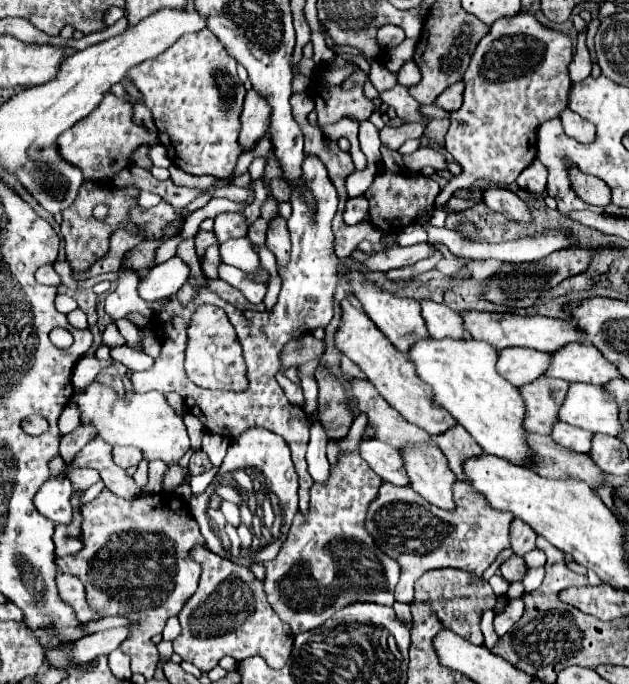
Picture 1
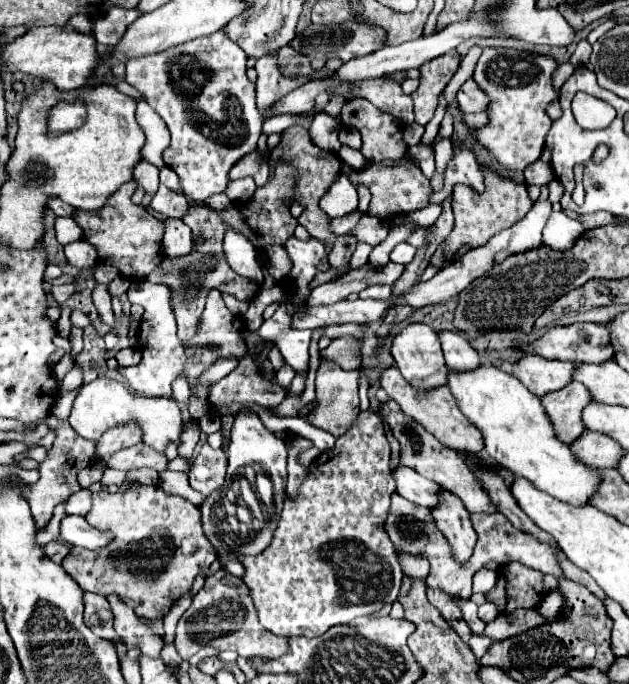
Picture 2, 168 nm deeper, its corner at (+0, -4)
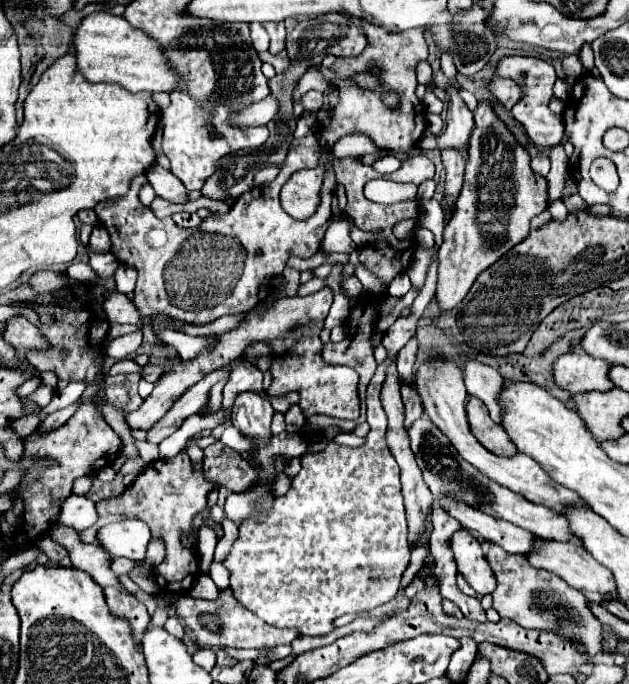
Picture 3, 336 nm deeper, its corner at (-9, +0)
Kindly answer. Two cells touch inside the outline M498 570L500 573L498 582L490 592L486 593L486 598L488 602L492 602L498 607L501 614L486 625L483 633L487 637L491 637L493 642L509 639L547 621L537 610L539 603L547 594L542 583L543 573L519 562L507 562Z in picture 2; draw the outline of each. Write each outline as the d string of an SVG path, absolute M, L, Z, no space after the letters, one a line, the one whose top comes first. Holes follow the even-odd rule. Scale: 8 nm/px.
M507 562L498 570L498 582L486 593L488 602L494 603L501 614L537 610L547 594L542 583L543 573L519 562Z
M517 610L513 614L498 615L496 619L486 625L483 635L491 637L493 642L502 641L540 626L545 621L547 619L540 615L538 610Z

